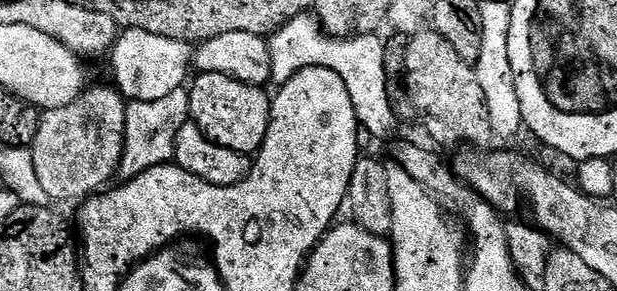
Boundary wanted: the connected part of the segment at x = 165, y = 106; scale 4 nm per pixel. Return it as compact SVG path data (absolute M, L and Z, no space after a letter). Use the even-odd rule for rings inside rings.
M186 86L173 89L173 93L160 97L158 101L131 101L127 104L125 133L123 134L123 156L117 172L120 180L126 181L145 173L163 163L170 163L175 158L177 133L181 125L191 119L191 92Z

